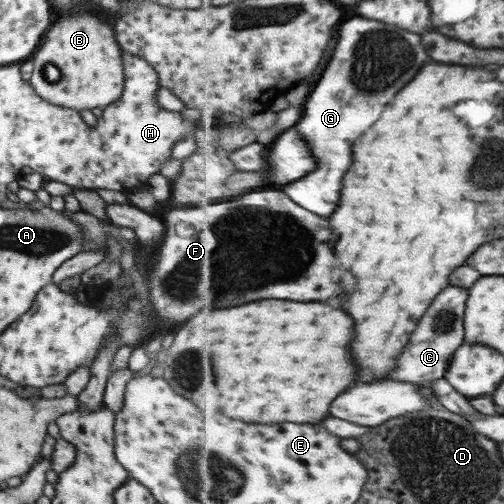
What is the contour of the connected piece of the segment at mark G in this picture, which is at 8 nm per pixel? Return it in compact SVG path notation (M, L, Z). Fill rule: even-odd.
M353 18L341 26L329 68L303 105L305 110L295 126L319 160L317 172L280 187L297 204L319 216L333 216L339 206L343 176L353 164L353 144L379 120L395 94L429 62L421 40L422 35L410 30L368 18Z

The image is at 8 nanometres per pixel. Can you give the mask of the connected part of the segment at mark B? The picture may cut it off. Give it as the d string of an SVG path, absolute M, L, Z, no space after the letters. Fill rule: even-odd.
M89 12L59 16L49 23L42 41L30 56L32 73L29 84L46 102L76 112L106 107L115 102L123 90L121 52L109 24Z

